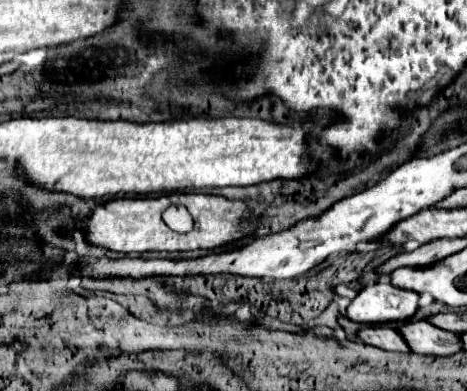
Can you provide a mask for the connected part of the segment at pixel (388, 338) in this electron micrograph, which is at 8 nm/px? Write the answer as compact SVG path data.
M364 327L358 333L360 341L380 347L384 351L402 351L402 353L412 353L412 349L408 349L406 339L402 339L400 331L396 331L394 327Z

